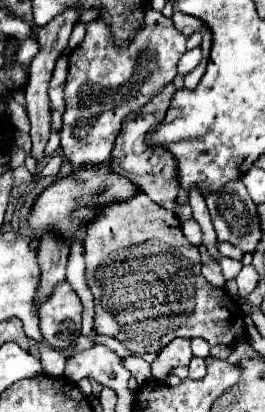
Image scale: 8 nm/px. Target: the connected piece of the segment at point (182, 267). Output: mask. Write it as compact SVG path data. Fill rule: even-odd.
M138 192L132 200L126 202L112 202L104 208L96 210L96 216L88 222L86 226L86 238L84 238L84 260L86 260L86 278L90 284L90 290L94 294L94 304L96 304L96 316L94 316L94 330L96 334L112 336L118 342L122 342L126 348L130 348L134 354L158 354L166 344L170 344L174 338L204 338L210 346L226 346L226 348L236 348L240 342L246 342L246 326L244 326L244 312L236 300L230 298L230 294L224 288L214 288L210 282L200 272L200 254L198 248L192 246L186 236L182 234L180 220L176 218L174 212L162 210L156 202L150 202L146 194Z

